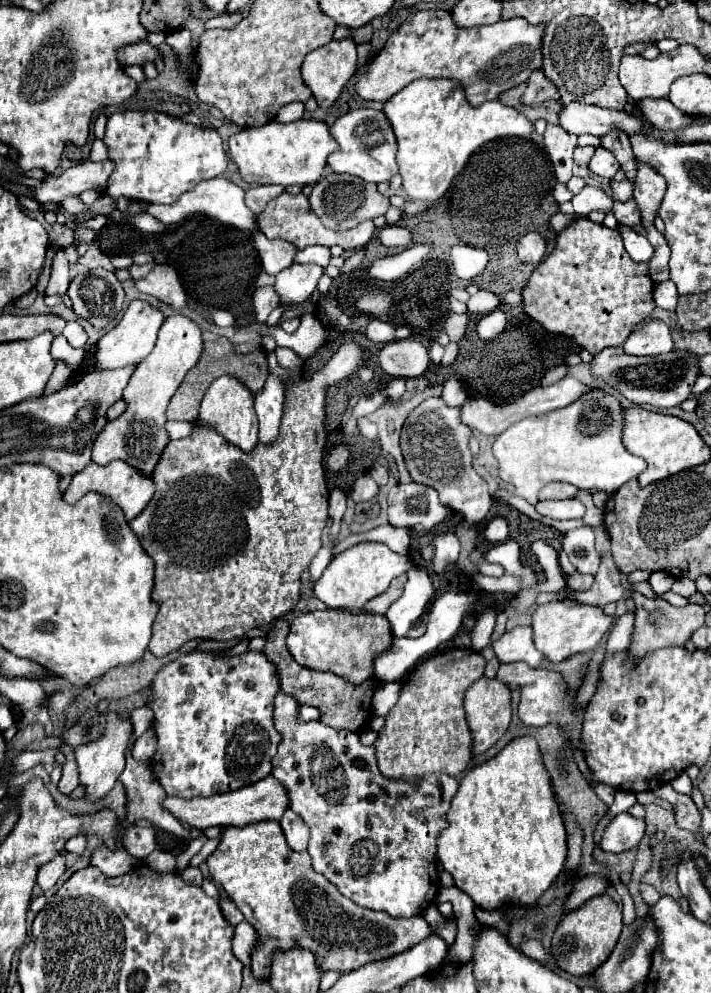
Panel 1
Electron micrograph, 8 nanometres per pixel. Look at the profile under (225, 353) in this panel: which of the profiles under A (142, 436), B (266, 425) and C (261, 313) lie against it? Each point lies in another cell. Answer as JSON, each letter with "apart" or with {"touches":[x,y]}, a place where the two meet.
{"A":{"touches":[184,375]},"B":{"touches":[263,385]},"C":"apart"}

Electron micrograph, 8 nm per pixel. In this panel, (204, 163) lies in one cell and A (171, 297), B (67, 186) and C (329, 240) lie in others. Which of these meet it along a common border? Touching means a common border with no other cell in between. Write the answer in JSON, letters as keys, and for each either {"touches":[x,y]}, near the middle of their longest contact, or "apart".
{"A":"apart","B":{"touches":[111,172]},"C":"apart"}

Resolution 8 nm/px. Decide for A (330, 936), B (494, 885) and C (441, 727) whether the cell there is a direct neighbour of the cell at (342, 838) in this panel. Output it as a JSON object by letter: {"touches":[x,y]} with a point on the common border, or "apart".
{"A":{"touches":[351,898]},"B":{"touches":[446,818]},"C":{"touches":[405,780]}}

